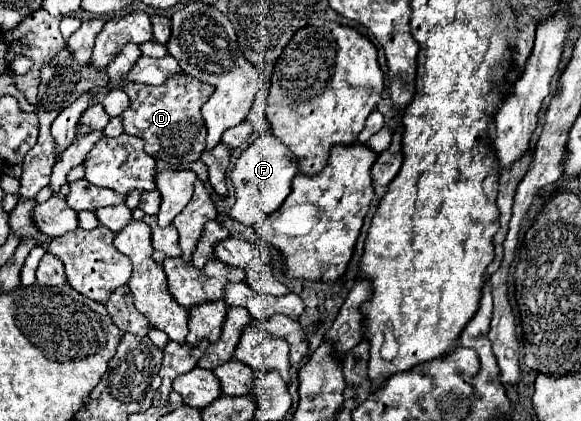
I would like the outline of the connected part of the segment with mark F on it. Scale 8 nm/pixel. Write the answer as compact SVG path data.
M271 132L263 134L235 162L231 182L235 186L237 200L235 200L229 216L243 226L257 226L271 212L275 212L283 204L283 200L289 196L291 180L297 172L299 172L299 166L297 166L295 156L291 156L291 150L287 146L279 144L279 140Z

